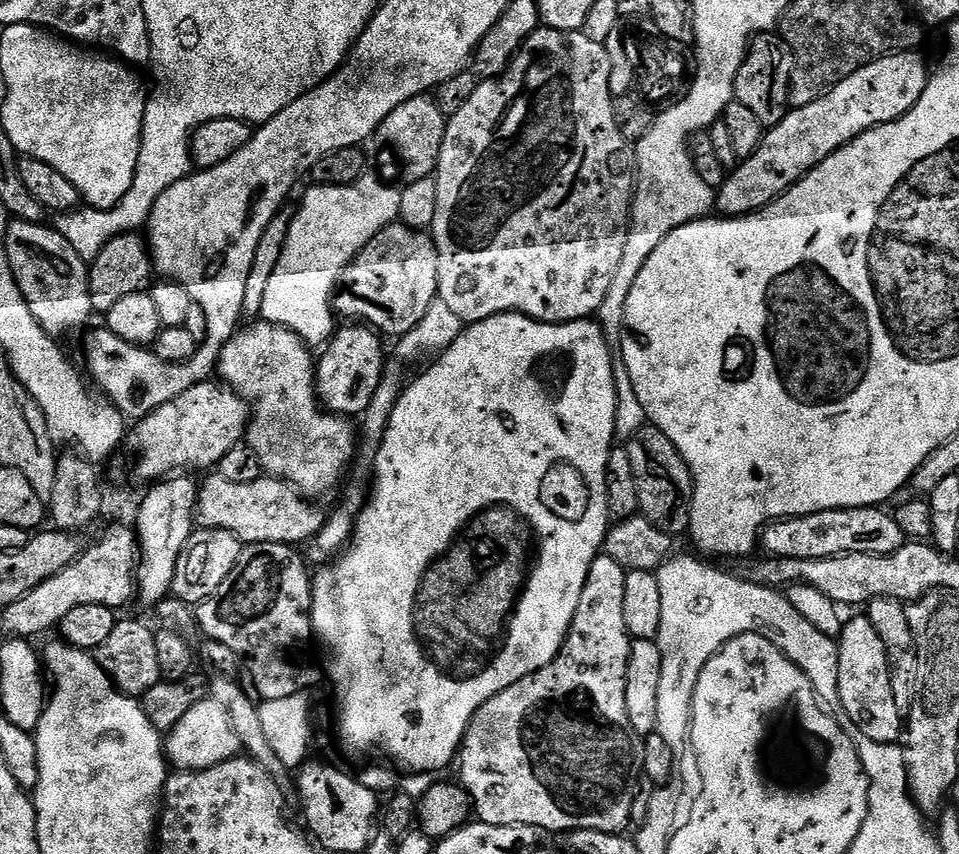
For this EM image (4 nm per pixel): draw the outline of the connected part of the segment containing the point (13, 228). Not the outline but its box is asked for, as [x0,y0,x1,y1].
[2,220,94,338]

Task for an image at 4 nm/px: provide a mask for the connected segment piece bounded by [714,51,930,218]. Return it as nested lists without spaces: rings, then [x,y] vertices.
[[[914,51],[884,56],[835,84],[827,94],[818,98],[818,102],[792,108],[782,122],[765,131],[758,150],[729,171],[724,185],[714,196],[718,212],[720,208],[719,215],[731,218],[760,211],[794,187],[808,172],[813,172],[827,156],[833,156],[863,132],[901,120],[918,98],[922,98],[928,85],[930,64],[928,68],[920,55],[919,51]]]

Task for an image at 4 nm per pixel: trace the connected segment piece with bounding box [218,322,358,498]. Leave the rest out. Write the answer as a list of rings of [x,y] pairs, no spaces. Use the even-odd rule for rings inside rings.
[[[256,322],[237,331],[221,352],[218,376],[245,404],[250,406],[250,423],[246,442],[258,454],[258,462],[269,477],[285,480],[301,496],[317,498],[332,492],[345,479],[344,471],[358,448],[358,432],[352,429],[351,419],[334,416],[325,410],[316,396],[316,365],[313,349],[301,336],[280,328],[277,324]]]

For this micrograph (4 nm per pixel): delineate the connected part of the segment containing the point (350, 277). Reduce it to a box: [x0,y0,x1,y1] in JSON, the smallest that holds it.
[332,222,437,338]

